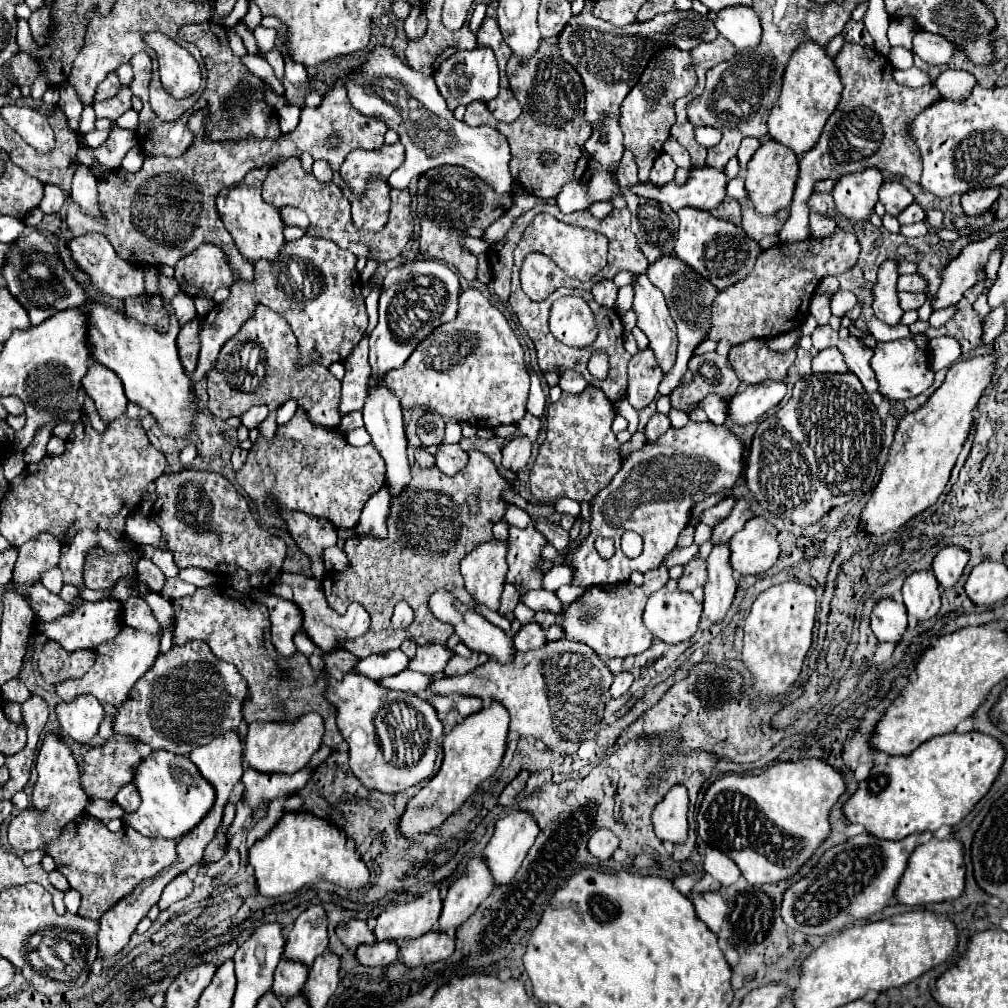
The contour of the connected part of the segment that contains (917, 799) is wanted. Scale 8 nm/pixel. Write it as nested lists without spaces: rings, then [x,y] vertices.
[[[950,732],[946,736],[934,736],[932,740],[918,746],[910,756],[890,756],[884,766],[874,766],[870,770],[868,780],[858,782],[856,792],[842,806],[842,814],[846,816],[848,822],[862,824],[870,836],[882,840],[902,840],[910,834],[926,830],[934,832],[944,824],[954,826],[990,790],[992,782],[996,780],[1002,768],[1002,762],[1004,762],[1004,748],[992,736],[980,732],[968,732],[968,734]]]

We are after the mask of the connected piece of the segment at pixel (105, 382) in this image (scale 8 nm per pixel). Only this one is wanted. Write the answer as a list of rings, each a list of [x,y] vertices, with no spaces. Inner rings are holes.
[[[96,362],[88,368],[82,378],[82,388],[94,400],[94,406],[106,424],[126,412],[128,400],[122,390],[122,382],[118,382],[118,376],[102,364]]]

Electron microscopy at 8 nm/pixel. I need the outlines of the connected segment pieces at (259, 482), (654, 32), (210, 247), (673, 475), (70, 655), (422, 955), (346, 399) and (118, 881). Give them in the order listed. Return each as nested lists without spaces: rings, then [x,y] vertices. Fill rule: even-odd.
[[[302,410],[294,418],[278,426],[272,440],[260,436],[248,452],[246,464],[236,472],[238,484],[246,490],[258,508],[262,522],[270,526],[284,526],[284,520],[268,508],[268,498],[282,510],[298,510],[316,518],[326,518],[334,528],[354,528],[364,504],[382,486],[386,466],[374,446],[354,448],[346,444],[344,436],[334,428],[322,430],[310,426]]]
[[[586,4],[580,14],[580,36],[558,38],[562,58],[576,66],[586,86],[586,120],[594,126],[594,132],[586,142],[586,150],[606,172],[614,170],[624,150],[622,130],[618,130],[618,106],[622,104],[622,98],[626,98],[626,94],[632,90],[634,82],[638,82],[650,58],[660,48],[674,46],[678,50],[692,50],[702,42],[712,42],[716,36],[718,30],[714,22],[694,10],[670,10],[654,16],[648,22],[634,22],[618,28],[596,18],[592,14],[592,4]]]
[[[202,244],[192,254],[178,260],[174,266],[176,282],[188,296],[214,296],[222,286],[234,284],[234,272],[228,266],[228,256],[214,244]]]
[[[688,422],[684,428],[668,428],[656,442],[646,442],[644,448],[628,454],[618,474],[610,480],[606,488],[602,488],[590,502],[590,534],[578,544],[576,550],[570,550],[564,558],[564,566],[572,570],[572,586],[600,586],[600,584],[622,584],[630,580],[632,572],[648,572],[658,568],[666,554],[676,548],[676,540],[680,532],[686,528],[690,520],[690,510],[710,494],[732,488],[736,478],[742,472],[742,442],[724,426],[712,426],[710,422]],[[632,530],[642,536],[644,552],[640,558],[628,558],[620,550],[620,536]],[[598,536],[612,538],[616,542],[616,554],[610,560],[602,560],[594,548],[594,540]]]
[[[48,640],[38,656],[38,670],[48,684],[64,682],[66,678],[82,678],[94,664],[92,650],[64,650],[58,642]]]
[[[432,930],[422,938],[408,938],[398,942],[400,958],[406,966],[432,964],[448,958],[456,950],[456,936],[440,930]]]
[[[362,338],[354,352],[344,360],[346,376],[342,378],[342,396],[338,412],[344,416],[354,410],[362,410],[362,402],[366,398],[366,380],[370,378],[368,364],[368,340]]]
[[[82,814],[82,818],[70,822],[66,832],[62,832],[60,838],[50,842],[50,846],[46,846],[44,850],[56,860],[56,870],[66,876],[70,888],[80,892],[82,902],[78,914],[82,914],[84,918],[100,920],[102,914],[110,910],[110,906],[114,906],[118,898],[130,894],[130,890],[134,890],[138,882],[156,876],[162,868],[174,862],[176,840],[146,838],[130,828],[110,832],[104,822]]]

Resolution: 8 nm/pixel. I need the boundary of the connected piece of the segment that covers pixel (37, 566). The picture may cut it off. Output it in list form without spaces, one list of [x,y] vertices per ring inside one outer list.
[[[40,534],[34,540],[22,544],[14,566],[14,584],[30,586],[40,580],[42,570],[58,566],[60,546],[60,540],[52,534]]]

